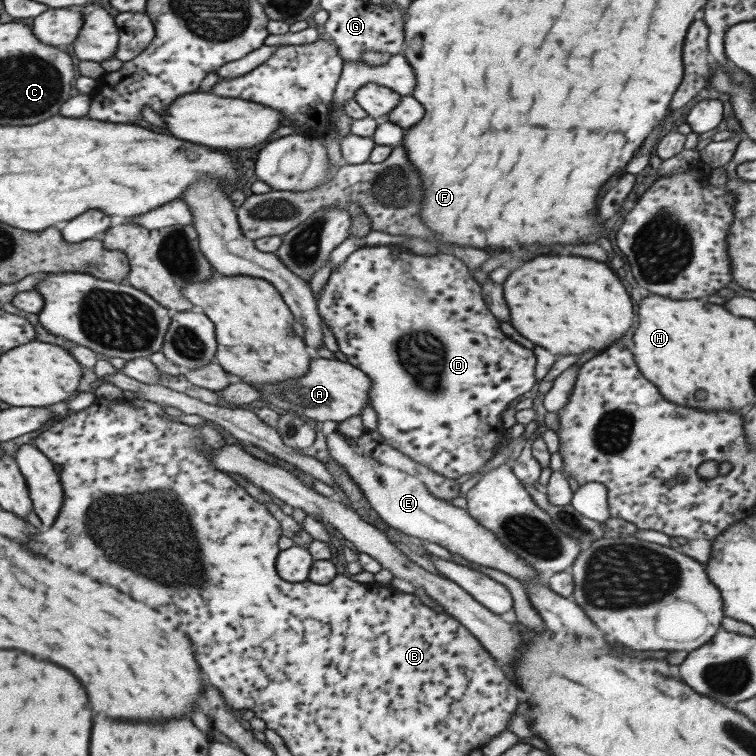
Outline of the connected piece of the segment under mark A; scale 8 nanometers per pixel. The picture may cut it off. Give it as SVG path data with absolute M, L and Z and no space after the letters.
M310 358L307 374L303 377L287 378L279 383L263 383L253 386L261 397L261 402L269 402L277 408L291 410L298 415L312 419L315 422L332 420L342 421L353 415L361 416L361 409L369 405L369 387L371 382L365 374L347 362L328 360L325 358Z

